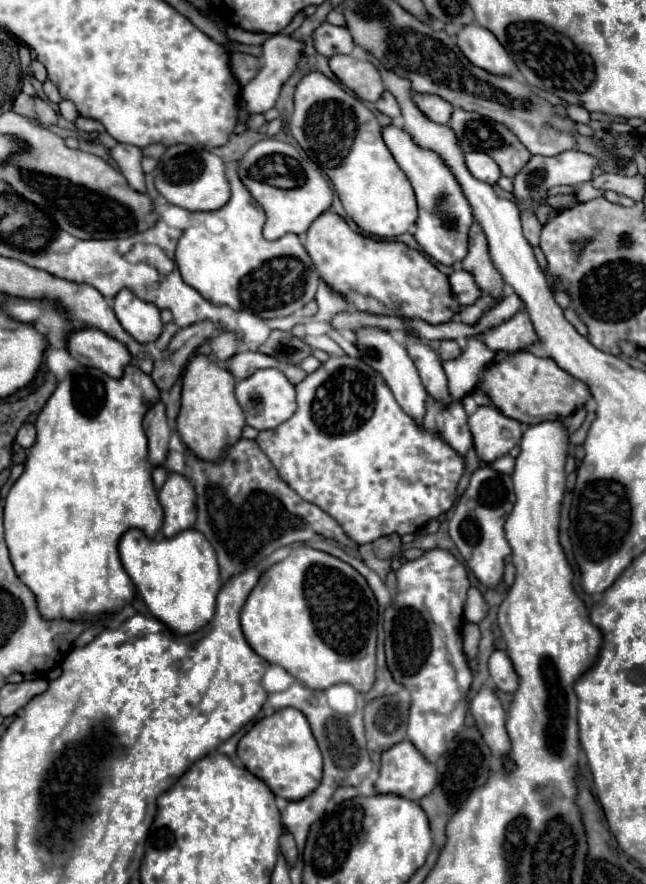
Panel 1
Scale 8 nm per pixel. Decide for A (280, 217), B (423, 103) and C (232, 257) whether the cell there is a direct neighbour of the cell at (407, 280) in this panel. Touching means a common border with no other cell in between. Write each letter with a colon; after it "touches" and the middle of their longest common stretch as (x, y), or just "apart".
A: touches (315, 219)
B: apart
C: touches (307, 253)

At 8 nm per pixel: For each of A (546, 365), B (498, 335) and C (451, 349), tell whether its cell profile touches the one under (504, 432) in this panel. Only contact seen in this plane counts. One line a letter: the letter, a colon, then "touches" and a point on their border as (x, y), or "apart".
A: touches (508, 415)
B: apart
C: apart

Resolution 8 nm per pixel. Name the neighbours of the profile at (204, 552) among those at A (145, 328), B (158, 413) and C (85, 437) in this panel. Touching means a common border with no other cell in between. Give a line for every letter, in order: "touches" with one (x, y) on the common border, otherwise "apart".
A: apart
B: apart
C: touches (120, 559)

